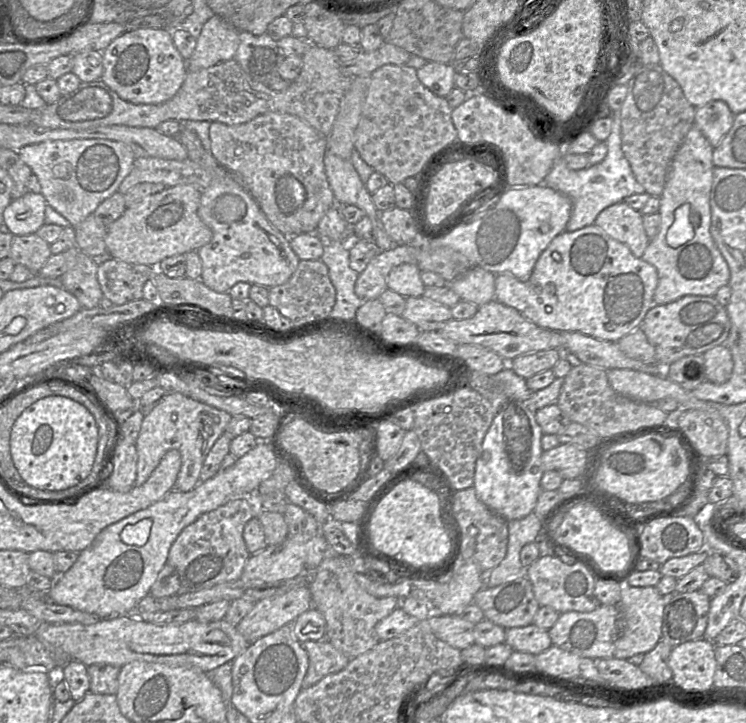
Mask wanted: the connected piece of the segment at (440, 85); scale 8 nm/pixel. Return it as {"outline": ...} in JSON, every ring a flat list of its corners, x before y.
{"outline":[[428,62,417,70,420,82,440,97,446,97,455,87,456,70,453,63]]}

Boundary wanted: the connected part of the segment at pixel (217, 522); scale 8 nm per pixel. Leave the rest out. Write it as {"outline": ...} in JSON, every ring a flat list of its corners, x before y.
{"outline":[[238,499,204,513,185,527,172,544,167,564,173,566,180,578,177,595,210,588,241,578,250,553,244,541,246,523,258,517,258,505,252,499]]}

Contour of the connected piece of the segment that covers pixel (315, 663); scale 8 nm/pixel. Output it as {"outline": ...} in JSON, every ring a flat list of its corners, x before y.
{"outline":[[327,639,308,640,301,644,309,657,309,667,303,679,303,688,316,684,331,673,343,670,351,660]]}

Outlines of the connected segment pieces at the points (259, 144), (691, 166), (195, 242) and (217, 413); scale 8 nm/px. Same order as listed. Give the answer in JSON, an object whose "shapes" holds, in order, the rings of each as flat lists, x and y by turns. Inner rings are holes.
{"shapes":[[[269,112,238,125,213,121,210,123,209,137,210,153,220,165,241,178,241,185,256,200,271,225,284,235,292,237,302,233,315,233,323,216,337,205,324,167,327,137,299,117]],[[693,124,669,164,666,184,659,197,660,230,657,236,650,240,641,257,653,265,658,273,658,285,654,293,655,305,673,302,685,295,714,296,720,287,729,284,729,267,710,233,713,150,714,147]],[[193,185,166,187,163,191,148,196,136,205,125,210,119,219,106,228,107,256,132,264,148,265,156,268,167,257,198,251,213,238,212,230,198,215,201,189]],[[166,393,158,405,143,418,135,442,138,455,135,486,144,484,167,451,175,449,181,454,181,468,173,490,188,492,195,488,200,482,200,473,206,456,225,432,231,419,232,415,226,411,181,393]]]}

